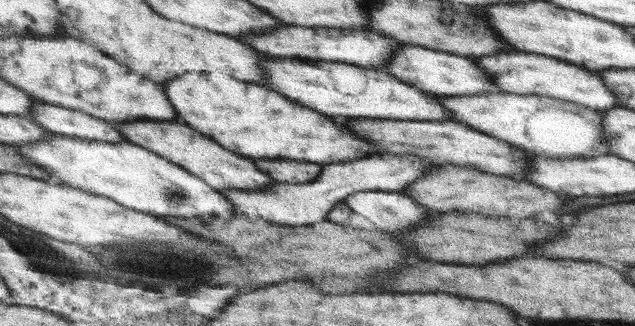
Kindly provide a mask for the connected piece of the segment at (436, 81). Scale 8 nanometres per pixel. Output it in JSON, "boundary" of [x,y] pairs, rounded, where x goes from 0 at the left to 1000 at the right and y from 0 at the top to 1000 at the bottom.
{"boundary":[[[636,138],[628,141],[619,178],[603,202],[625,242],[638,248],[665,279],[676,279],[683,291],[745,294],[784,279],[773,227],[761,218],[745,178],[732,169],[709,163],[707,156],[682,153],[676,144]]]}

